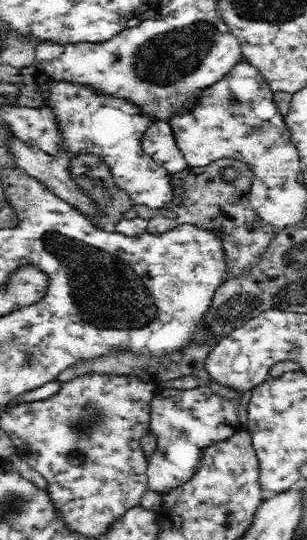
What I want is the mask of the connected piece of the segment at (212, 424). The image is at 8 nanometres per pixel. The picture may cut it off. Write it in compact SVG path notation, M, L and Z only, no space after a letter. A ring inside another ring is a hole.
M213 384L184 391L159 389L150 402L149 433L156 436L157 445L152 457L148 458L149 489L158 493L176 490L190 480L200 467L204 449L239 431L238 411L237 403L223 399Z

